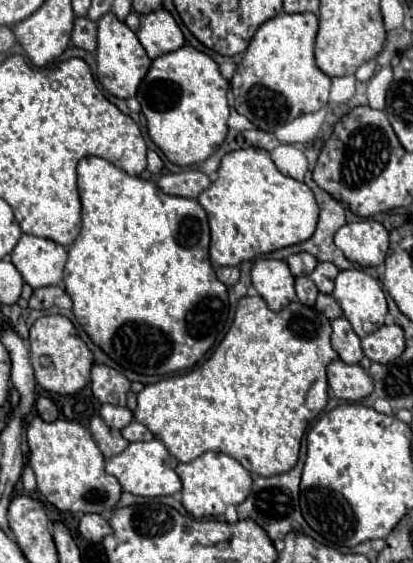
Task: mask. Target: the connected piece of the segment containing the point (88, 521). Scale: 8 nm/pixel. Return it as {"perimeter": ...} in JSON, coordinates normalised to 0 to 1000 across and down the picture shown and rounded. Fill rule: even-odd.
{"perimeter":[[[220,911],[220,915],[201,915],[201,922],[191,925],[191,947],[215,961],[245,961],[269,947],[269,933],[245,915]]]}

